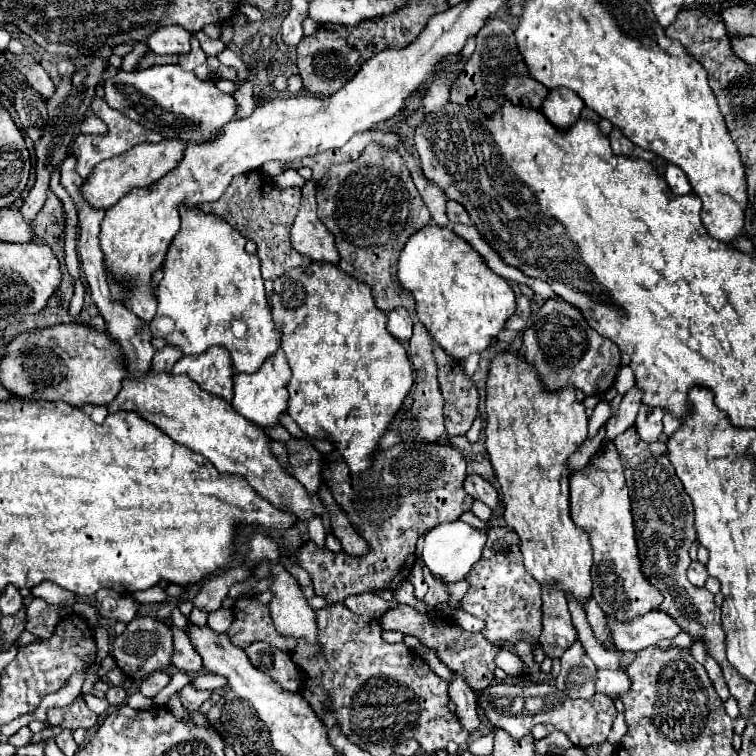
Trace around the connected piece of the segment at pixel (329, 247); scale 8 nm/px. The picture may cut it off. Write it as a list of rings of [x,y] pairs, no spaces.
[[[306,181],[302,187],[302,205],[292,223],[292,247],[302,255],[308,255],[312,261],[338,263],[340,255],[336,253],[336,245],[332,241],[332,233],[324,229],[316,215],[316,185],[314,181]]]

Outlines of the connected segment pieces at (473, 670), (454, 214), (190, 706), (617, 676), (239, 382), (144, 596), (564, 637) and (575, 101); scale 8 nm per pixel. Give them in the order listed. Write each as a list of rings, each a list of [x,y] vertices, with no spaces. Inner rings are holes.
[[[398,605],[396,609],[388,609],[382,617],[380,617],[380,625],[382,629],[388,629],[388,631],[400,631],[404,635],[414,635],[418,637],[424,645],[436,649],[440,661],[452,669],[454,673],[458,671],[470,685],[474,691],[480,691],[480,689],[486,689],[492,681],[494,681],[494,669],[496,669],[496,655],[500,651],[498,645],[490,643],[482,633],[470,633],[470,631],[464,631],[462,627],[454,627],[448,619],[440,619],[440,615],[432,617],[432,615],[426,615],[426,613],[420,613],[416,611],[414,607],[410,605]]]
[[[446,201],[446,215],[450,219],[450,223],[462,223],[462,225],[470,225],[470,217],[466,213],[466,209],[456,203],[456,201]]]
[[[188,683],[182,691],[180,691],[180,697],[182,697],[182,705],[190,711],[192,719],[198,723],[198,725],[208,725],[208,721],[204,719],[204,715],[200,715],[200,705],[212,695],[212,691],[198,691],[192,683]]]
[[[598,669],[596,673],[596,693],[604,693],[608,697],[612,695],[622,695],[628,691],[628,675],[624,671],[608,671],[608,669]]]
[[[278,349],[272,357],[268,357],[258,371],[254,373],[238,373],[234,375],[234,399],[232,407],[248,421],[256,425],[278,425],[278,415],[286,411],[288,407],[288,383],[290,377],[290,365],[282,349]]]
[[[154,587],[154,589],[146,589],[144,593],[136,593],[134,599],[140,603],[164,603],[168,599],[168,595],[162,587]]]
[[[542,585],[542,635],[540,643],[550,659],[560,657],[576,641],[576,629],[570,619],[566,597],[558,587]]]
[[[562,87],[562,89],[552,89],[546,95],[540,109],[552,125],[556,125],[558,129],[568,129],[578,121],[582,107],[584,107],[584,101],[570,89]]]

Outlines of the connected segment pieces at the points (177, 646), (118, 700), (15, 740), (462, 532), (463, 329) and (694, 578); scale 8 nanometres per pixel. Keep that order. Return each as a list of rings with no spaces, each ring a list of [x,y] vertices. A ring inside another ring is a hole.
[[[170,627],[172,629],[172,639],[174,639],[174,653],[172,653],[172,665],[180,671],[200,671],[202,669],[202,659],[196,653],[196,649],[192,647],[190,637],[178,629],[178,627]]]
[[[110,687],[106,693],[106,699],[112,707],[120,707],[126,703],[126,691],[122,687]]]
[[[20,727],[14,735],[8,737],[8,743],[18,749],[18,747],[22,747],[22,745],[28,745],[30,739],[32,739],[32,731],[30,731],[28,727]]]
[[[464,521],[440,523],[438,527],[434,527],[432,531],[426,533],[422,559],[424,559],[426,567],[428,567],[428,571],[432,573],[432,577],[436,577],[436,579],[440,579],[444,583],[462,581],[470,573],[474,563],[480,561],[480,553],[482,553],[484,541],[486,541],[486,533],[476,531],[474,527],[470,527]]]
[[[426,225],[408,239],[398,259],[398,281],[414,295],[418,319],[434,341],[460,361],[470,353],[484,351],[516,309],[516,297],[508,281],[496,275],[478,251],[450,227]]]
[[[692,561],[692,565],[688,567],[688,579],[690,579],[690,583],[696,585],[696,587],[704,587],[706,577],[708,577],[706,567],[702,563],[698,563],[698,561]]]

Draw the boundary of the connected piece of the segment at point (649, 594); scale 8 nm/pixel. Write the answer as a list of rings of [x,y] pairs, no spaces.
[[[612,441],[608,445],[602,445],[604,449],[596,451],[592,465],[574,471],[570,475],[570,507],[572,507],[572,521],[582,527],[592,541],[594,549],[594,565],[592,565],[592,595],[602,607],[604,613],[612,613],[618,621],[626,621],[630,617],[642,615],[652,611],[656,605],[660,605],[662,597],[652,585],[648,585],[648,579],[642,577],[640,573],[640,559],[638,559],[638,547],[636,547],[636,537],[634,537],[634,519],[630,511],[630,495],[624,479],[624,469],[620,463],[620,455],[614,447]]]

